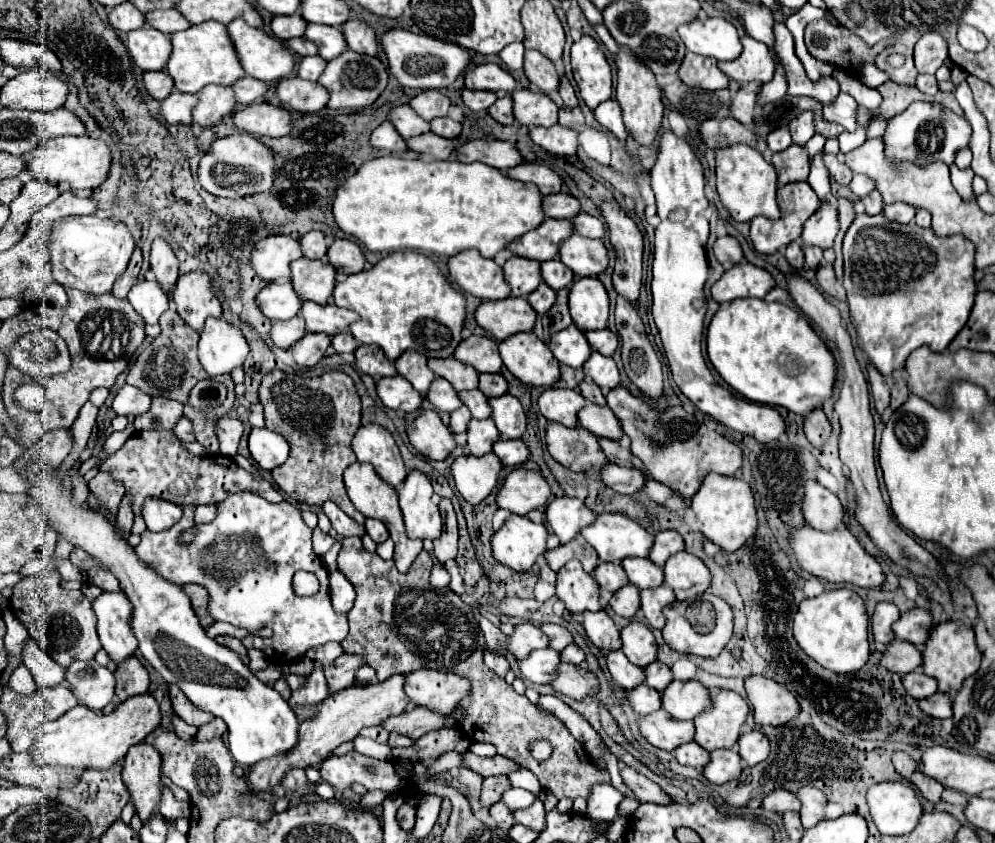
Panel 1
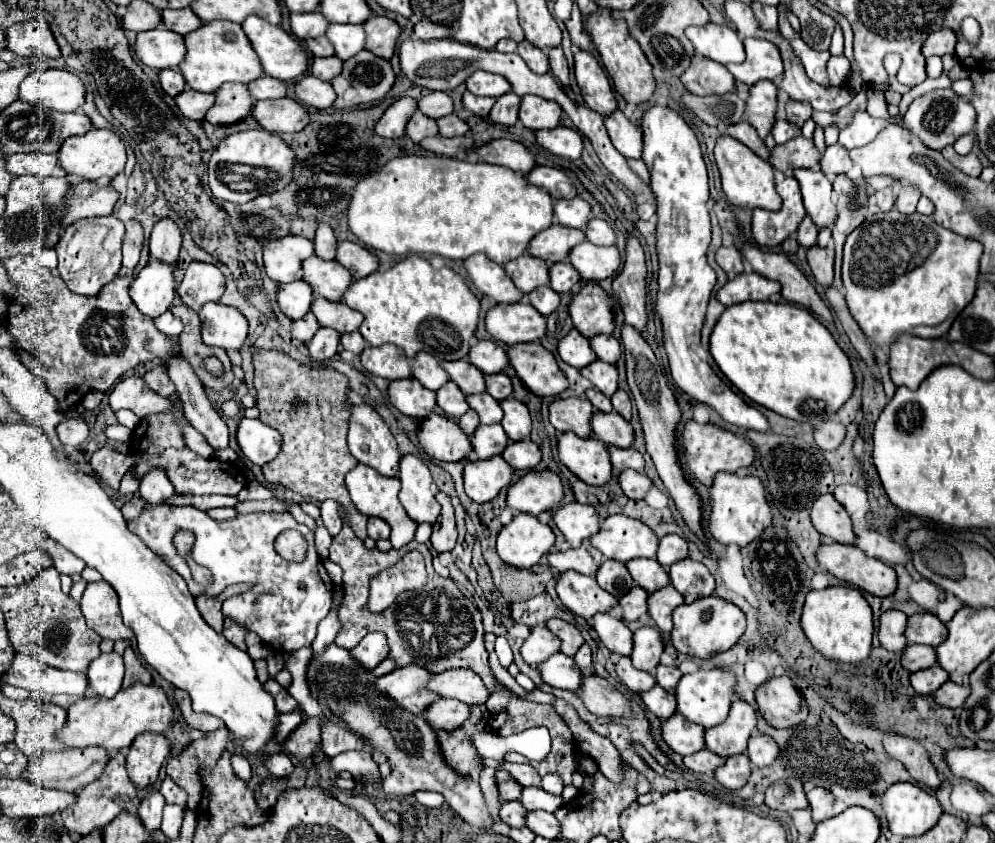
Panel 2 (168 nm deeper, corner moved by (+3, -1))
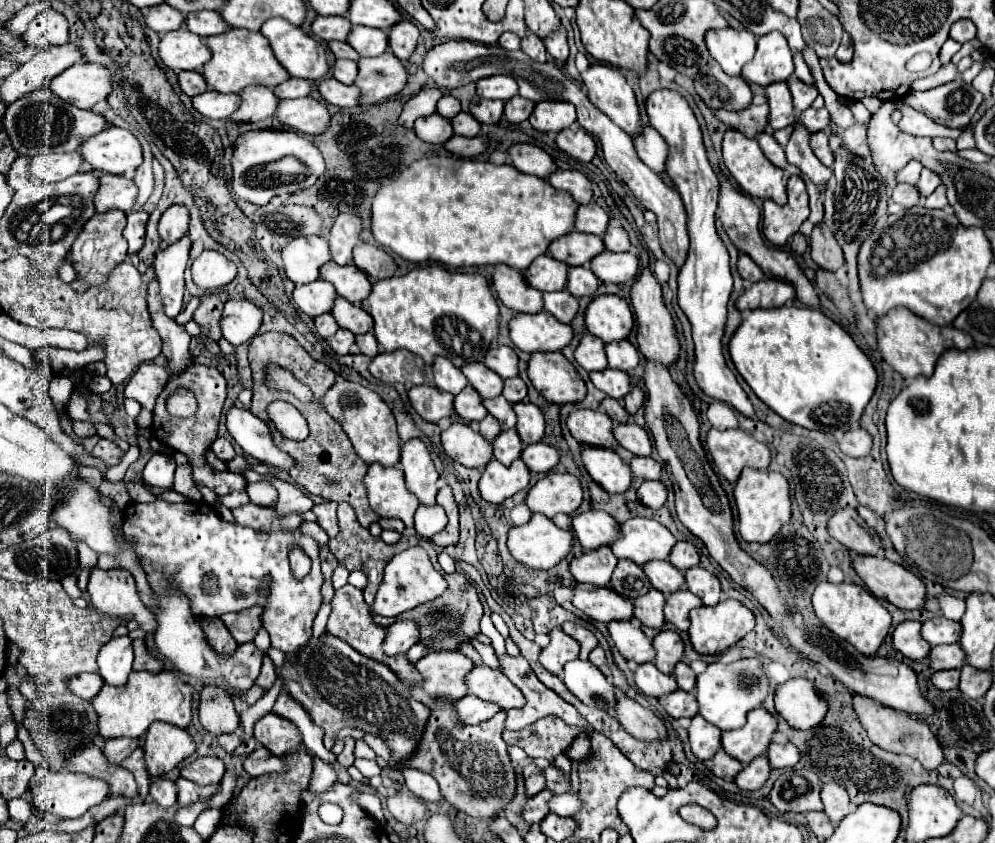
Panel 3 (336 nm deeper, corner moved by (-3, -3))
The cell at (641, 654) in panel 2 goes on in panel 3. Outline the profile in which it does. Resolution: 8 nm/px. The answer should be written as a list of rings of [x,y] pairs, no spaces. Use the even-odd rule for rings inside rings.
[[[666,629],[654,637],[654,649],[656,649],[656,661],[654,661],[656,667],[662,673],[672,673],[684,653],[684,641],[676,631]]]

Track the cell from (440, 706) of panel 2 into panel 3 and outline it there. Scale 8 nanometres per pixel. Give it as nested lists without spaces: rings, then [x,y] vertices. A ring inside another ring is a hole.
[[[466,695],[460,701],[456,701],[456,711],[462,723],[470,723],[470,725],[478,725],[490,717],[494,717],[498,711],[502,711],[502,707],[498,707],[496,703],[486,703],[482,699],[478,699],[476,695]]]

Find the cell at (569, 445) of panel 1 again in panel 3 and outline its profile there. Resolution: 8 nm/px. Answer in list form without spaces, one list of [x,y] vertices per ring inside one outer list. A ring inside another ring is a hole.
[[[584,445],[582,461],[590,477],[608,493],[624,493],[632,483],[630,467],[612,449],[598,449]]]

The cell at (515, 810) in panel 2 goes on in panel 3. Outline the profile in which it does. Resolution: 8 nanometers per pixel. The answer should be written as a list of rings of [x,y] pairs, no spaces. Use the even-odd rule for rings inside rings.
[[[544,789],[540,791],[538,795],[534,795],[528,803],[526,803],[526,809],[524,809],[524,819],[530,821],[530,823],[540,823],[546,813],[550,813],[550,807],[548,807],[548,801],[554,797],[552,791]]]

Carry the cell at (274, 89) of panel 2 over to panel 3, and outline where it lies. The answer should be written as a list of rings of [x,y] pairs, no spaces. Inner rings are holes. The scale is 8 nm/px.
[[[288,79],[286,83],[274,87],[274,93],[280,99],[298,99],[298,97],[308,97],[312,93],[314,83],[308,79]]]

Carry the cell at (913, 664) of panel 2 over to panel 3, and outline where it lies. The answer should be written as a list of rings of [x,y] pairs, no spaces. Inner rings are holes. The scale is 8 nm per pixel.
[[[936,645],[930,655],[928,655],[928,663],[932,667],[932,671],[940,671],[940,669],[960,669],[964,665],[966,653],[962,651],[962,647],[956,645]]]

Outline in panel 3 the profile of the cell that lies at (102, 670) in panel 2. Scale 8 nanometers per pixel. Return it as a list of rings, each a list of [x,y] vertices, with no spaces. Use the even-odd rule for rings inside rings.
[[[112,637],[98,653],[98,667],[100,675],[110,685],[124,685],[130,671],[132,671],[132,639],[126,637]]]

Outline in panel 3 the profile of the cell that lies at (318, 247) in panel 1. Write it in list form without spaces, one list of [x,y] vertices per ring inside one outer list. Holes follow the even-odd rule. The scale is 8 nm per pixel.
[[[354,213],[338,215],[338,219],[336,219],[336,223],[328,235],[332,259],[338,265],[350,265],[352,263],[352,249],[360,241],[360,233],[362,233],[360,215],[354,215]]]

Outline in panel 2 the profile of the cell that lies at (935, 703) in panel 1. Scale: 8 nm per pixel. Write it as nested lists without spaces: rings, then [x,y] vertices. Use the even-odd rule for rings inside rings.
[[[946,681],[936,693],[934,693],[934,701],[940,705],[940,707],[950,707],[950,709],[956,709],[956,707],[962,707],[964,699],[970,695],[970,687],[968,685],[956,685],[952,681]]]

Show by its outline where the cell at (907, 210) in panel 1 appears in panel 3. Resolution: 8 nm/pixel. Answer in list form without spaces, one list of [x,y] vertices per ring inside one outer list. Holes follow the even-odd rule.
[[[924,169],[922,171],[922,175],[920,175],[920,181],[918,181],[918,191],[920,191],[920,195],[922,195],[922,199],[926,199],[938,185],[942,183],[942,179],[938,177],[938,175],[934,175],[934,171],[930,171],[930,169]]]

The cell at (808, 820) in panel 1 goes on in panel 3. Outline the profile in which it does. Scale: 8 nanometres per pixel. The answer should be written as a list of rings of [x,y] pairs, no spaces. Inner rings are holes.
[[[826,783],[822,787],[822,803],[824,803],[826,815],[834,823],[840,823],[850,813],[848,791],[846,791],[846,787],[842,787],[838,783]]]

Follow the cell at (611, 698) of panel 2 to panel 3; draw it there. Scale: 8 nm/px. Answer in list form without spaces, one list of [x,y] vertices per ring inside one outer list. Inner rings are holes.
[[[616,691],[618,703],[616,703],[616,717],[620,725],[634,735],[636,739],[642,741],[658,741],[658,739],[668,739],[666,725],[662,723],[660,717],[656,717],[650,709],[644,709],[640,703],[630,699],[624,691]]]

